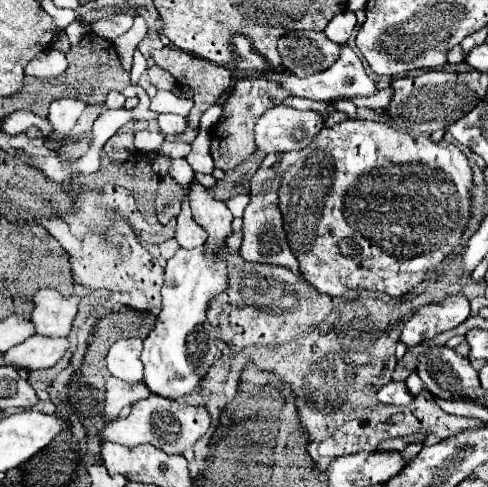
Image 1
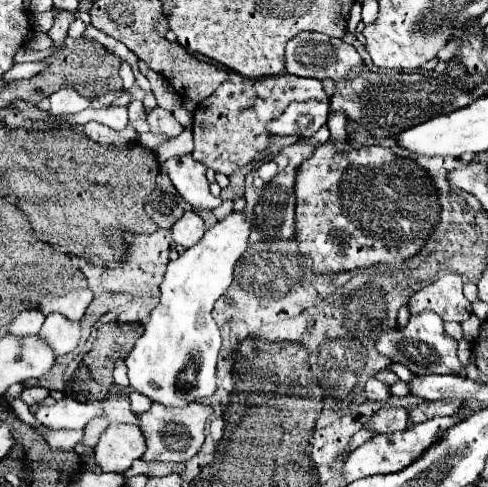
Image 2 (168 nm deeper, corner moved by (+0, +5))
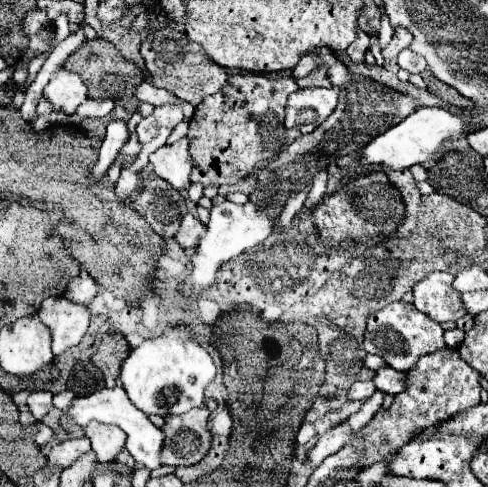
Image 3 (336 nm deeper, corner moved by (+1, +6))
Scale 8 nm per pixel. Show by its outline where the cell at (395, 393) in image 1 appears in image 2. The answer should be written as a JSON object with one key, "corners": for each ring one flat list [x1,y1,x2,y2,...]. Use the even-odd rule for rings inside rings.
{"corners":[[370,378,370,380,366,382,364,390,366,390,366,398,368,398,368,400,386,400,386,398,390,398,390,388,388,388,388,384,384,384,384,382,376,380,376,378]]}

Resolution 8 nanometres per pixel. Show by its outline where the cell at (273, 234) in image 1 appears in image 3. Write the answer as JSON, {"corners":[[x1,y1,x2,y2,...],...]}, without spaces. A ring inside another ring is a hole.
{"corners":[[313,49,313,53,303,53,299,57,299,63,293,69,293,77,301,79,307,77,313,69,327,67,327,77,333,87,339,87,341,91,349,91,349,103,339,103,335,111,309,135,297,137,293,143,289,143,275,161,267,163,257,173,257,185,249,195,249,201,257,205,257,209,277,209,277,221,281,211,287,205,287,199,295,197,299,191,303,191,313,181,313,173,327,167,335,159,343,155,353,155,361,147,365,147,373,137,381,135,385,129,391,129,397,125,397,121,403,121,409,113,419,109,419,99,413,95,399,93,383,83,377,83,363,75,351,75,347,65,333,53,333,49]]}

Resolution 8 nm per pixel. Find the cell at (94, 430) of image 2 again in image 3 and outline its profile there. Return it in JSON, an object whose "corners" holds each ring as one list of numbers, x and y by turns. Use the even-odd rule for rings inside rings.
{"corners":[[79,437,79,439,67,439,67,441,63,441,61,445,57,445,49,455,47,455,47,465,45,465,45,469,47,467,55,467,55,465,59,465,59,467,67,467,67,465,71,465,77,457,81,457,83,453,87,453,91,449,91,445,89,445,89,439,87,437]]}

